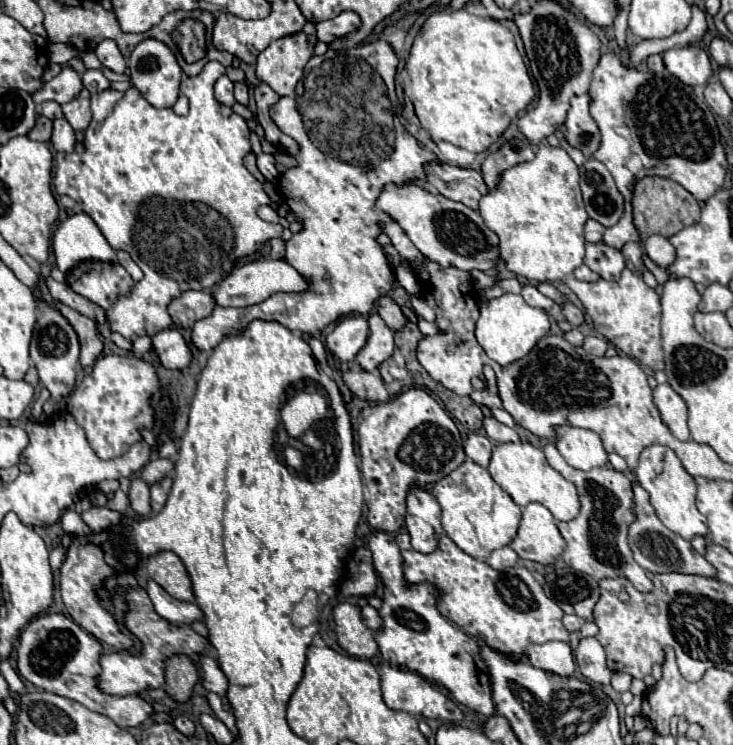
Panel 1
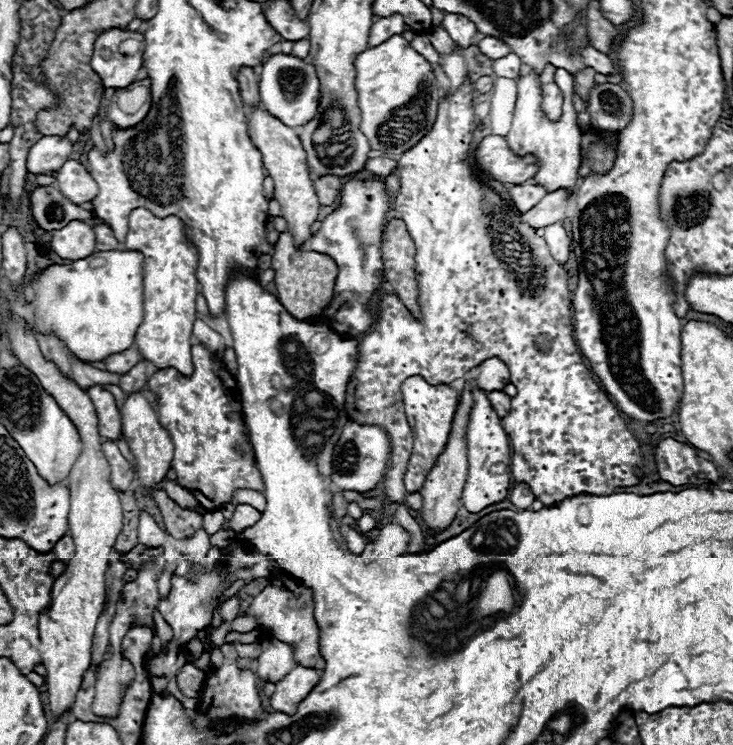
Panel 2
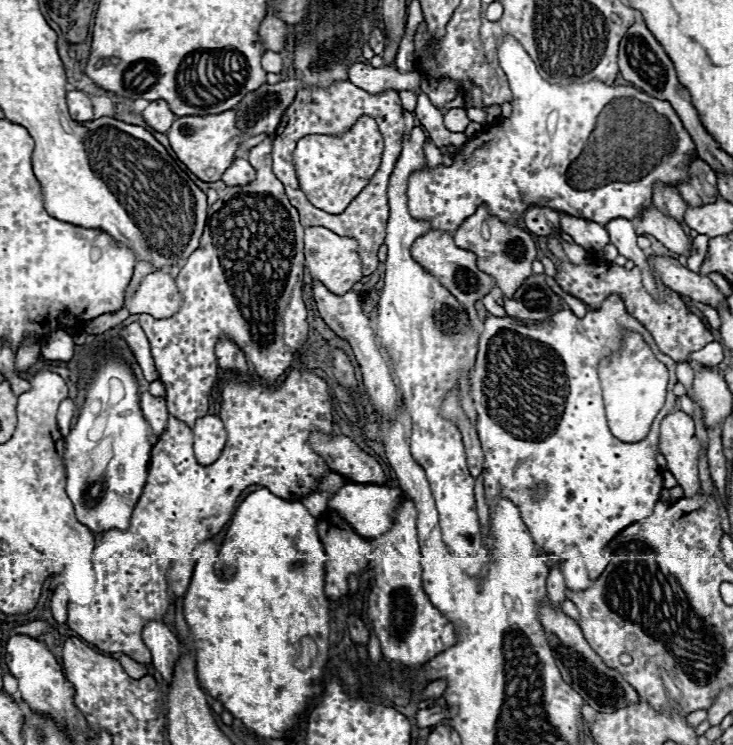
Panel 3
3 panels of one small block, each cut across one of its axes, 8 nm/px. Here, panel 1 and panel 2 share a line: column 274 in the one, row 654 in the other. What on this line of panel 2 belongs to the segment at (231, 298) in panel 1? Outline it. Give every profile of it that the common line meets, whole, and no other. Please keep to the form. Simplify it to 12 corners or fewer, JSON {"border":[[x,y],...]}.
{"border":[[264,640],[258,678],[278,682],[296,666],[292,646]]}

